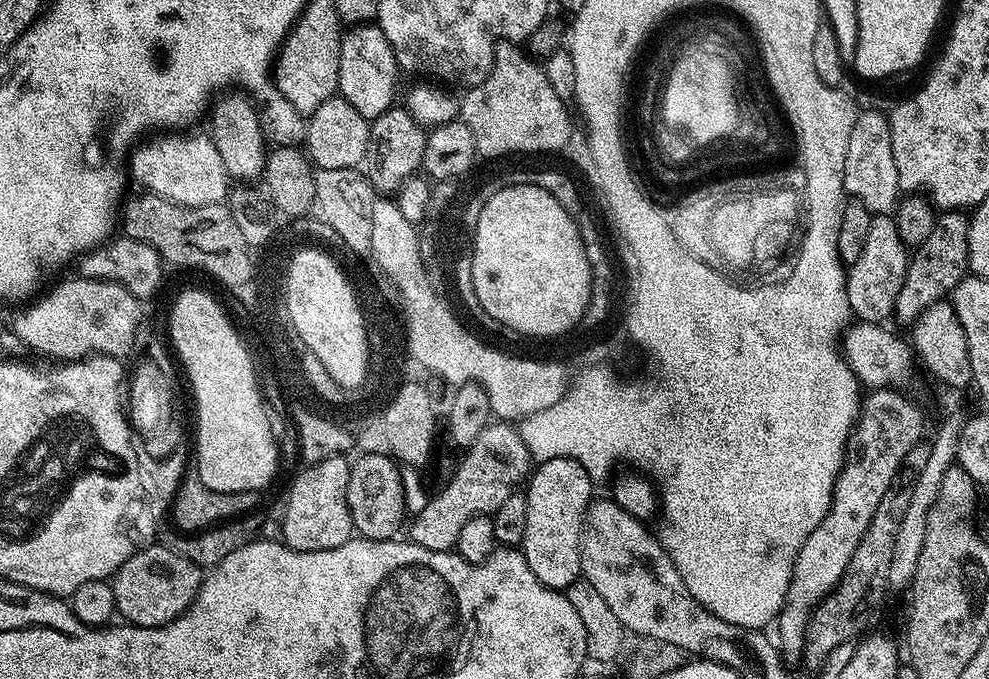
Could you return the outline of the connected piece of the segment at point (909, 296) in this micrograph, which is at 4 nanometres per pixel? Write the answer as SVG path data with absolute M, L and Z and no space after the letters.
M948 210L937 219L930 238L920 248L911 253L908 273L902 290L898 290L895 319L900 319L905 326L915 324L916 319L930 306L941 303L951 297L952 292L969 275L968 270L968 221L969 217L960 210Z

